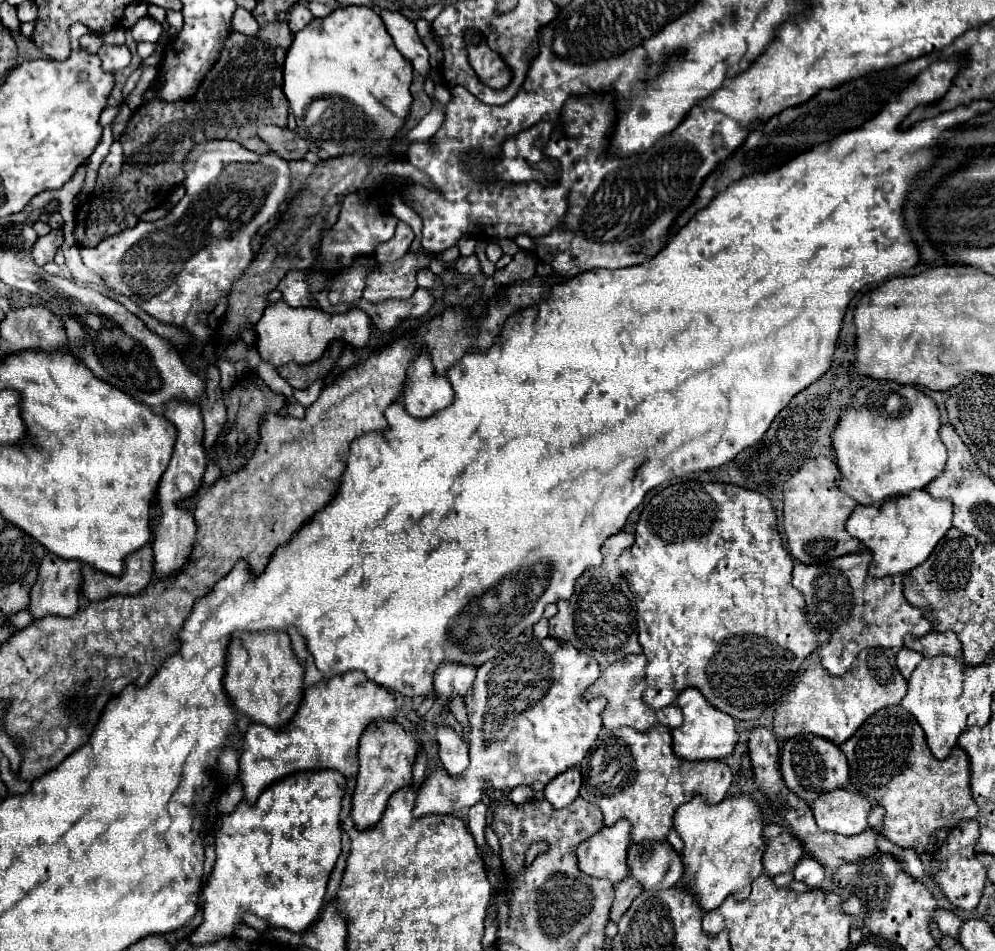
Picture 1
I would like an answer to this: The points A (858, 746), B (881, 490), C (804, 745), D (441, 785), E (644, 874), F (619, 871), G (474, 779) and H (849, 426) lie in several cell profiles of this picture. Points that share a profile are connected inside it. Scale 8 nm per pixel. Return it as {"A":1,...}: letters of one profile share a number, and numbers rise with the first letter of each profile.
{"A":1,"B":2,"C":3,"D":4,"E":5,"F":6,"G":4,"H":2}

